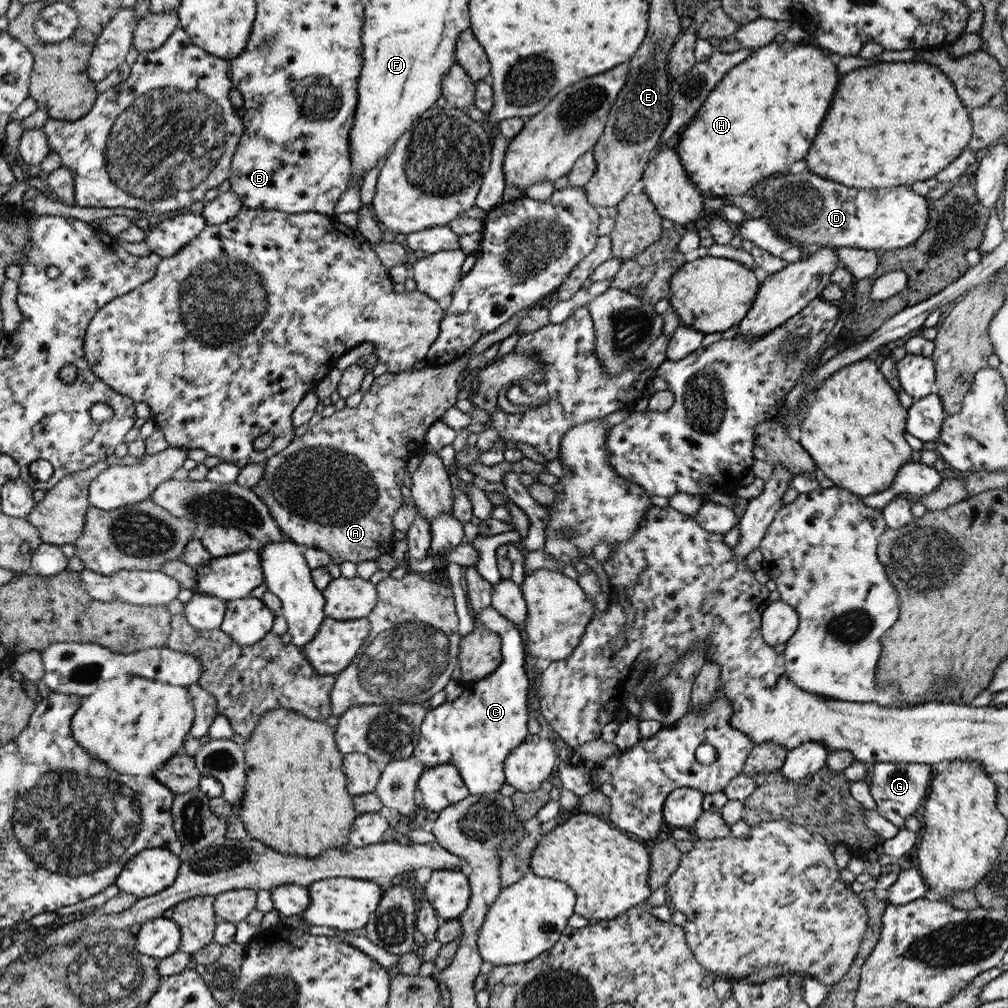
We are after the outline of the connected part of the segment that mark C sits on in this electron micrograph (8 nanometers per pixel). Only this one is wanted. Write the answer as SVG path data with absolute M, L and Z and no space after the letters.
M492 605L482 609L478 618L483 628L493 631L500 637L502 663L487 678L465 684L465 692L454 702L446 701L436 708L429 708L422 721L420 738L415 746L413 756L422 760L424 770L442 764L450 764L456 767L462 775L462 780L468 787L470 794L492 794L492 792L499 792L502 784L506 783L504 764L508 754L524 741L524 737L528 736L528 708L526 702L528 702L530 680L528 680L528 674L526 674L526 668L524 667L526 652L522 631L518 630L504 616L501 616Z

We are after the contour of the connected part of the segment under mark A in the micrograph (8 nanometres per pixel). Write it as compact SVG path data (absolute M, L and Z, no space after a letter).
M530 308L514 314L508 322L478 339L474 346L449 365L428 365L423 369L398 374L386 372L376 377L363 394L361 404L352 408L344 407L332 416L323 418L320 423L309 427L304 435L293 439L288 448L269 458L264 466L262 480L253 486L252 492L270 509L270 515L290 540L297 542L303 549L316 547L328 552L338 565L342 562L360 564L363 560L375 561L376 558L390 553L396 541L392 518L404 500L400 488L407 474L405 463L413 455L426 450L426 432L432 424L439 421L446 410L457 403L456 396L460 390L456 380L468 366L468 360L512 335L518 321L528 311Z

